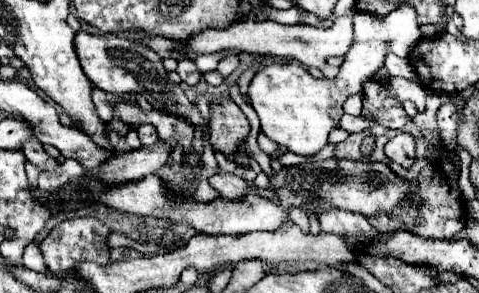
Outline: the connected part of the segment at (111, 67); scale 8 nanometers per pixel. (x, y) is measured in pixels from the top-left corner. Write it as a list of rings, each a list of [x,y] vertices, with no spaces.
[[[77,32],[75,50],[79,50],[79,62],[83,66],[83,72],[95,84],[95,88],[111,92],[115,96],[143,94],[155,110],[177,114],[177,116],[189,120],[189,124],[199,128],[203,134],[209,132],[209,120],[203,118],[203,114],[187,98],[183,88],[169,80],[167,72],[163,70],[161,56],[155,54],[151,48],[147,48],[139,42],[125,40],[121,36],[91,36],[87,32]]]

